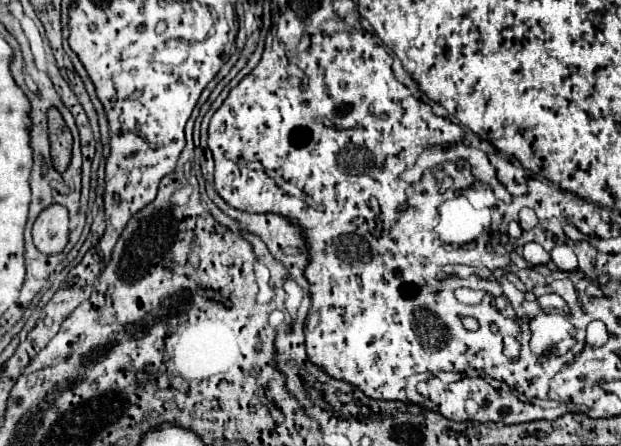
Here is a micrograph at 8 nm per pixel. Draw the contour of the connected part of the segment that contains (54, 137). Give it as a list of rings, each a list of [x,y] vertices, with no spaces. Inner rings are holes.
[[[49,108],[47,120],[49,120],[49,140],[51,140],[53,166],[57,172],[63,172],[71,160],[73,138],[71,138],[71,132],[69,132],[69,128],[57,108]]]

